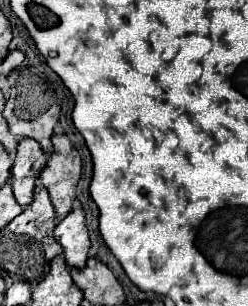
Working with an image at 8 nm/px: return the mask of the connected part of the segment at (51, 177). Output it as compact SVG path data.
M65 134L53 136L53 154L39 176L39 184L47 188L57 216L67 216L73 208L75 186L81 178L81 158Z

